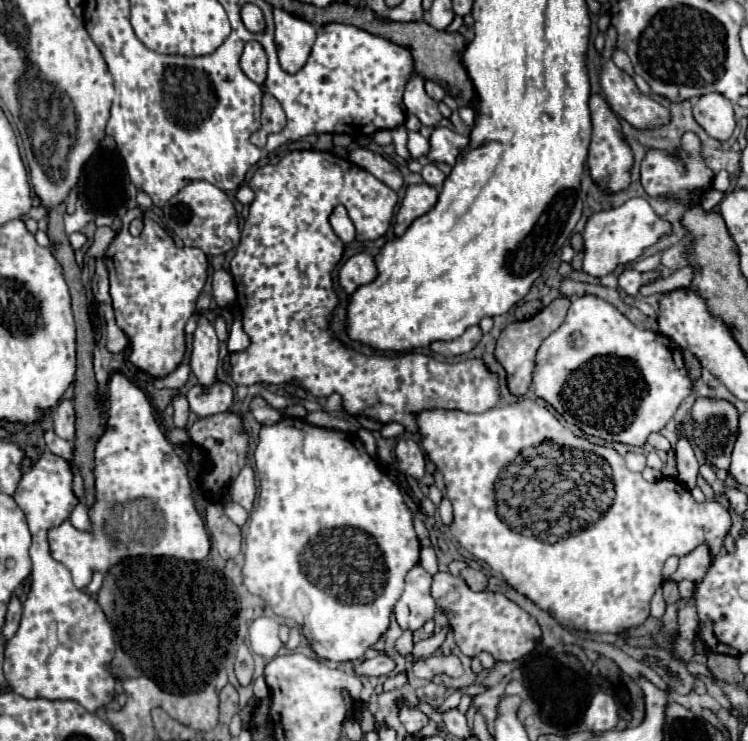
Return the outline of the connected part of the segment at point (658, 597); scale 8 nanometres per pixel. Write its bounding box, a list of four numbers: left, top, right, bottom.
[650,589,666,617]

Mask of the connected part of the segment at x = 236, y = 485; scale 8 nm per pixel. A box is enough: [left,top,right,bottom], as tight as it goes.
[230,465,256,511]

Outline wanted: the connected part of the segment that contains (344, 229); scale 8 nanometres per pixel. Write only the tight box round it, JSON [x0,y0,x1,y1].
[330,209,354,243]

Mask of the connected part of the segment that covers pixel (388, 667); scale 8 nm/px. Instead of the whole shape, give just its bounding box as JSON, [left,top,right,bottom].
[356,655,396,677]

